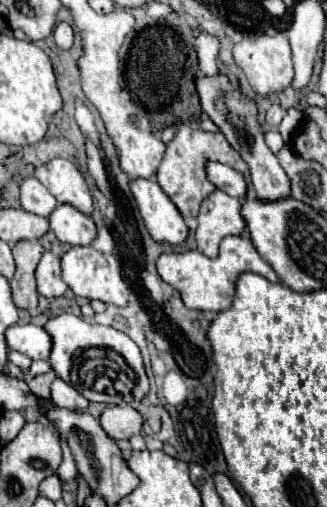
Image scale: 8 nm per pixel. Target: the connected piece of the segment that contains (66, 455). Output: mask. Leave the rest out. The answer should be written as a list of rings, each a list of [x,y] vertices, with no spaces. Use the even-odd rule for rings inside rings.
[[[61,440],[61,448],[63,448],[63,462],[57,470],[57,476],[61,478],[61,482],[73,482],[73,480],[77,480],[77,468],[75,468],[73,454],[71,454],[69,446],[63,440]]]

